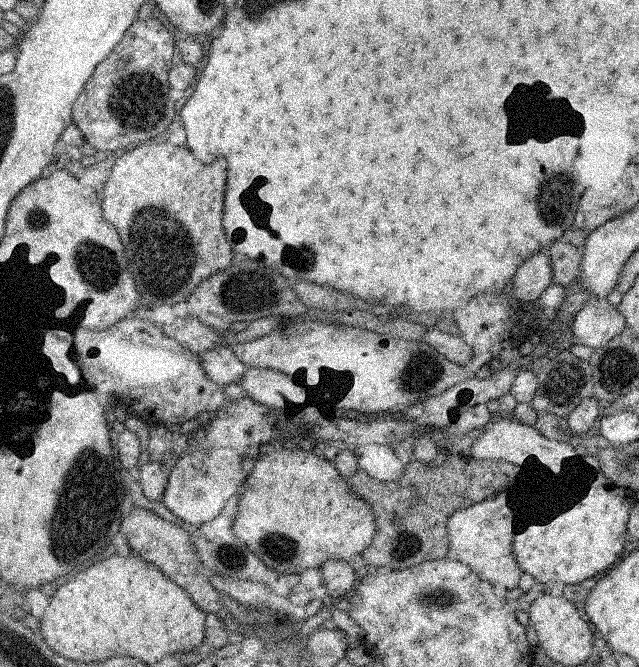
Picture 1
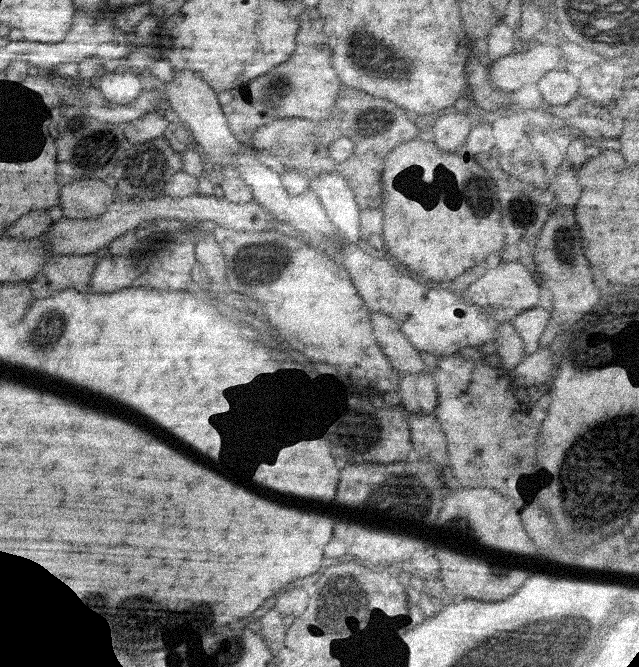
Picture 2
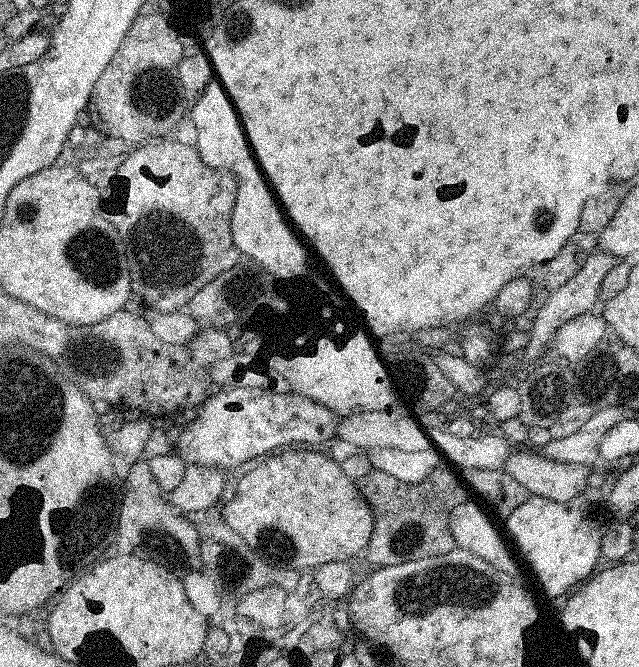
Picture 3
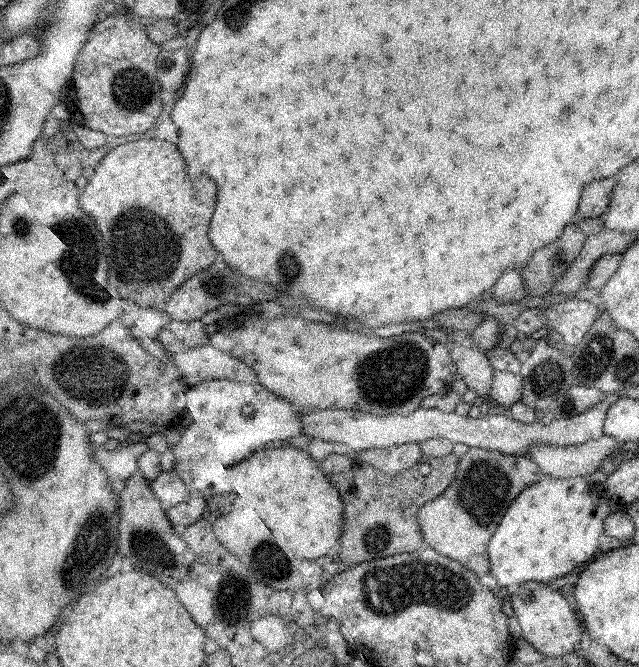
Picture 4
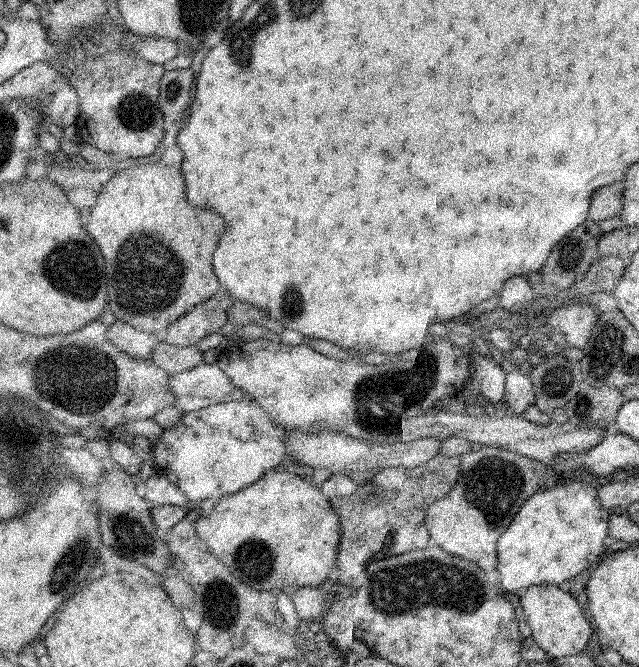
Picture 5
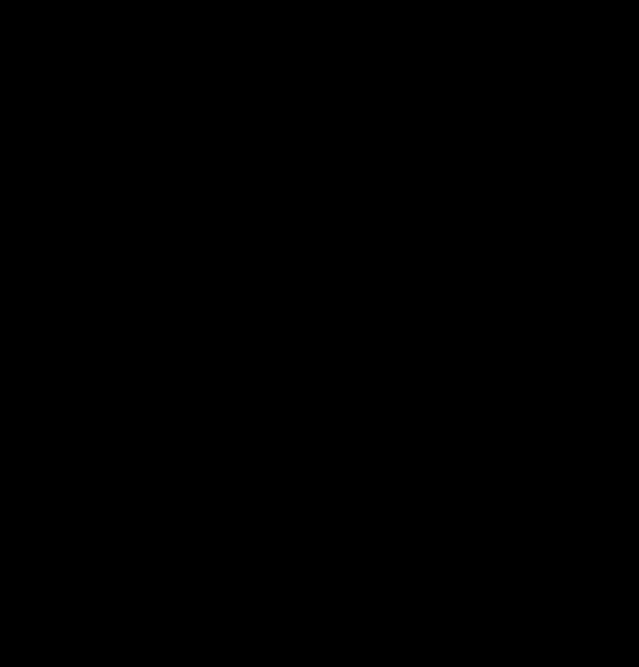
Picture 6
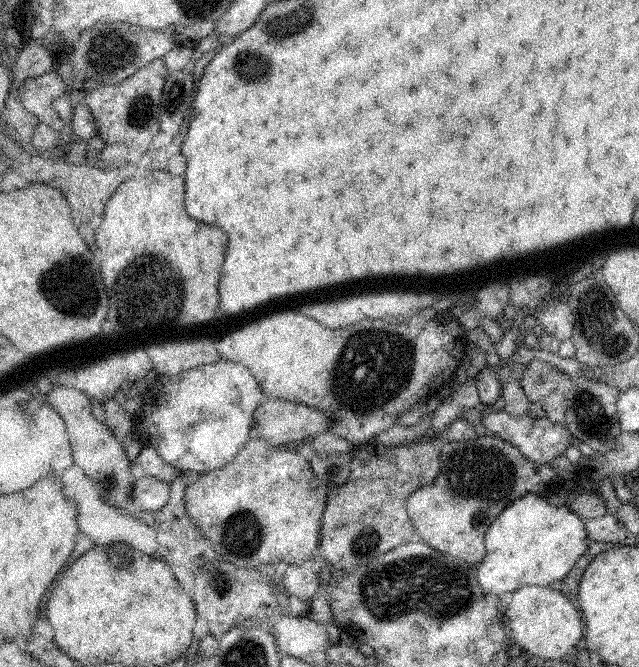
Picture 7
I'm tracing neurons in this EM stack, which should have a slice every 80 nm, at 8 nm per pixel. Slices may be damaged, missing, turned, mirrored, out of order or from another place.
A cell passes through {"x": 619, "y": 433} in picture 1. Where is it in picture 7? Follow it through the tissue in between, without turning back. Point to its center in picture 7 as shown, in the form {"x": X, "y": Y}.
{"x": 636, "y": 410}

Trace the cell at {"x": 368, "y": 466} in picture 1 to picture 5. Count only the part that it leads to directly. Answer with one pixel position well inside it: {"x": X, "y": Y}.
{"x": 413, "y": 455}

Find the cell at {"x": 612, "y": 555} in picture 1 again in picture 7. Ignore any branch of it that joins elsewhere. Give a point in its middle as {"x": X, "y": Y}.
{"x": 533, "y": 544}

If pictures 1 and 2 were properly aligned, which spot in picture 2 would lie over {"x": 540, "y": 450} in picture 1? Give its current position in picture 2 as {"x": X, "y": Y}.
{"x": 201, "y": 124}

